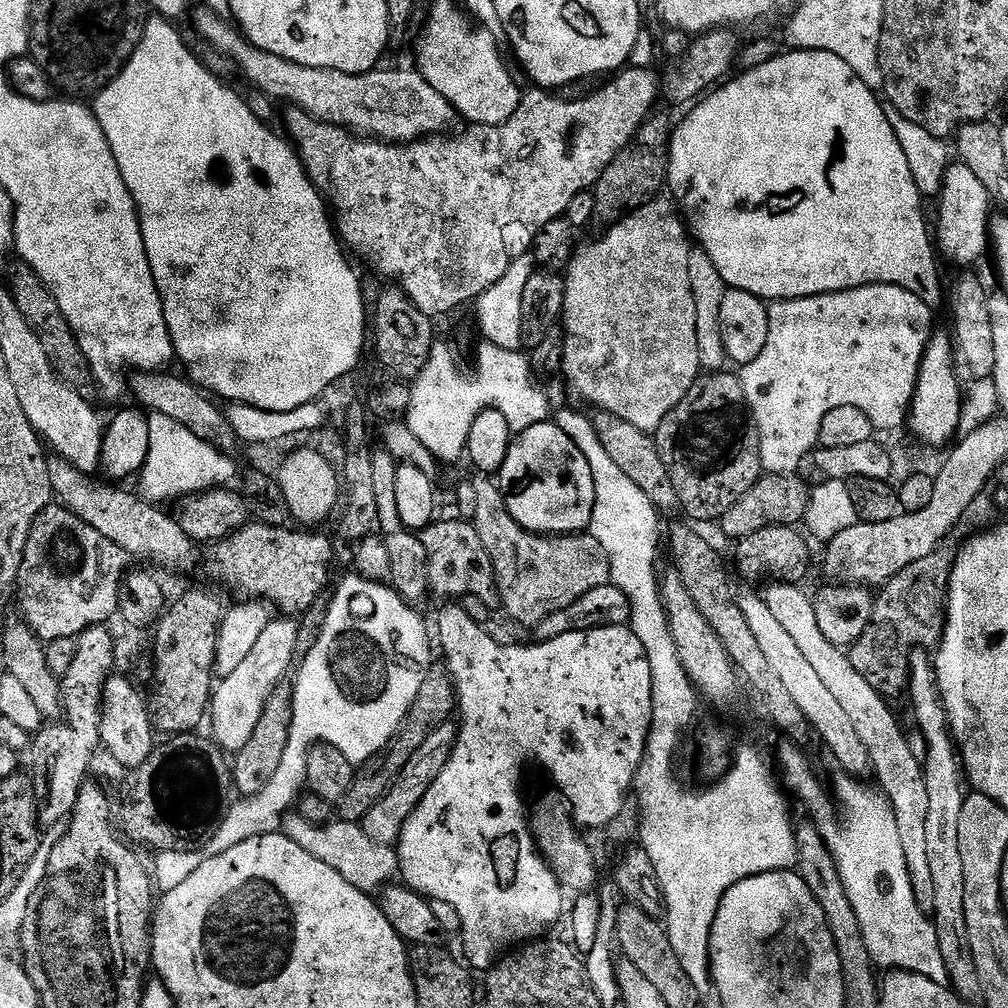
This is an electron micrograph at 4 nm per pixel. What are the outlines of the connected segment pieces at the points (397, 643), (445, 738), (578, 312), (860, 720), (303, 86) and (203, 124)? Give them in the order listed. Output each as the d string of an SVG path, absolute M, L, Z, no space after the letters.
M351 574L346 577L336 588L336 593L332 596L332 601L327 601L327 612L323 626L317 634L316 641L312 644L309 651L303 657L304 665L300 668L300 677L294 680L292 684L293 692L293 716L292 716L292 731L289 734L289 741L286 742L286 750L282 756L281 765L275 771L274 776L270 778L268 784L261 795L249 796L237 808L232 808L223 813L222 819L219 821L218 827L211 840L203 844L198 850L186 850L185 852L156 852L156 872L154 868L154 884L161 893L174 890L174 886L182 886L182 882L186 882L186 878L190 878L190 874L194 874L194 870L198 870L198 866L202 866L202 862L206 862L210 857L222 854L226 850L230 850L234 846L238 846L244 840L249 840L255 836L266 836L269 832L275 832L281 827L282 821L286 813L297 803L301 793L306 788L306 762L308 761L308 751L315 744L332 744L338 750L342 750L342 754L346 754L346 758L354 766L359 766L368 761L375 752L380 752L390 742L390 738L400 729L400 723L406 718L406 714L410 710L410 706L414 702L414 698L418 698L418 690L422 687L422 678L426 678L428 669L433 667L432 648L434 652L434 644L428 641L428 628L420 621L420 616L415 612L413 605L409 601L404 600L396 593L396 589L384 582L374 580L365 580L359 574Z
M455 723L439 724L428 735L426 742L422 742L422 746L418 746L418 750L412 755L410 762L406 762L402 774L396 779L391 790L366 813L362 827L366 834L370 834L370 838L374 838L374 842L395 845L399 841L402 826L408 821L410 814L418 806L418 802L422 802L422 798L426 794L426 790L430 790L434 778L438 778L442 766L446 766L452 753L452 746L456 742L457 731Z
M668 198L649 200L647 204L629 212L624 219L616 221L605 232L608 233L598 237L593 244L588 244L585 248L584 245L577 247L566 269L564 315L562 317L564 329L562 380L568 383L569 390L578 399L593 404L593 409L614 414L618 418L630 422L630 426L638 426L638 430L655 434L658 426L662 426L662 418L666 418L666 414L670 414L670 410L674 410L674 406L678 406L678 402L682 402L682 398L686 398L690 386L702 372L698 362L698 313L694 311L694 290L690 290L690 254L694 244L677 205Z
M772 582L762 595L766 606L770 606L774 618L794 638L798 650L810 661L810 667L818 673L818 678L831 690L835 700L841 704L844 713L850 718L854 730L858 733L862 746L866 746L871 775L876 775L875 783L887 796L898 818L898 835L902 842L902 854L906 858L906 870L910 874L910 886L914 886L914 898L918 906L929 914L934 913L934 881L930 875L930 861L926 855L926 778L924 766L919 755L912 753L904 732L900 729L900 720L892 713L887 699L881 696L858 670L854 670L851 655L845 649L834 646L834 642L822 634L818 618L814 618L813 597L803 592L800 584Z
M200 6L195 12L196 36L201 41L212 43L227 58L232 58L240 67L243 79L248 79L247 83L251 87L260 88L273 101L289 100L289 105L309 112L316 120L347 128L361 138L398 144L447 133L451 129L448 127L458 120L458 113L450 102L442 98L426 78L411 67L396 68L393 72L373 70L359 76L338 70L302 66L298 62L278 58L278 54L255 48L249 44L239 27L233 26L223 16L216 16L211 9Z
M163 18L149 19L144 25L144 37L140 39L140 44L134 50L134 54L128 59L128 64L115 78L112 79L101 92L95 93L94 111L98 122L102 126L102 130L106 134L106 142L110 142L110 150L114 154L114 162L118 162L118 170L122 174L122 178L126 182L126 186L132 191L132 197L136 203L136 213L140 219L139 239L146 246L146 256L150 262L150 270L154 274L154 282L158 286L158 294L160 295L158 307L166 314L166 326L170 330L170 338L172 339L172 351L177 361L184 363L187 379L195 384L205 393L211 394L213 397L228 400L227 402L235 402L238 404L249 404L255 408L262 410L274 410L275 412L285 412L286 410L294 410L303 404L310 404L319 401L320 395L331 386L335 380L340 380L343 376L348 376L356 368L356 363L360 360L360 355L364 352L364 327L369 327L370 316L364 313L364 292L360 289L360 280L356 277L354 269L348 265L348 260L344 257L345 249L342 247L342 241L334 227L333 219L330 217L329 207L326 205L325 197L319 188L313 184L308 172L304 168L304 164L300 160L300 153L283 135L279 136L276 132L271 132L269 125L251 113L251 110L244 100L243 95L233 90L227 83L214 74L206 70L206 66L195 57L193 49L180 37L180 32L176 29L175 23L169 22Z

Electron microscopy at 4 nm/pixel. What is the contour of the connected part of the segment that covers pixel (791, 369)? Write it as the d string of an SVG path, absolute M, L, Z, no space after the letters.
M871 284L861 288L851 288L845 292L831 292L825 296L811 296L801 300L777 300L768 304L768 317L770 318L770 334L766 334L766 346L762 346L762 354L754 358L754 362L743 365L739 369L740 385L746 394L748 410L760 435L760 467L765 473L774 476L791 476L799 473L800 463L809 459L810 453L817 447L820 438L820 423L830 410L838 406L858 406L866 418L870 418L873 429L886 431L895 427L904 428L908 410L912 406L912 399L916 393L916 383L920 373L920 363L929 339L934 334L932 328L933 309L925 300L910 294L910 290L902 290L898 286L889 284Z

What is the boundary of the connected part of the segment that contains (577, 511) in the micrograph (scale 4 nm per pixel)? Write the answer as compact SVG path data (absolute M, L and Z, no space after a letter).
M555 422L530 426L530 430L519 433L513 439L506 454L506 462L498 473L498 487L504 494L506 510L514 518L514 522L518 522L518 526L522 526L527 532L539 532L545 536L566 536L583 533L592 523L596 491L590 462L586 462L586 454L582 454L582 450L574 446L571 438Z

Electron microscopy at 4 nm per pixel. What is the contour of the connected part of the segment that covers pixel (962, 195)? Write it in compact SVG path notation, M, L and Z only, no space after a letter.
M963 162L949 163L945 170L944 185L938 197L940 217L934 220L934 236L938 241L938 252L952 264L976 264L990 248L990 216L984 213L980 200L989 199L986 186L982 186L978 174Z

